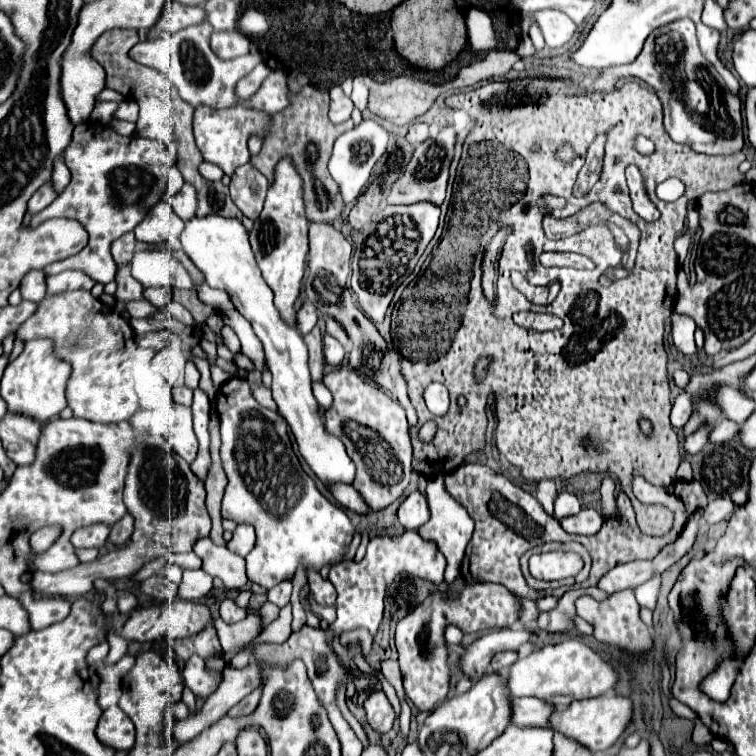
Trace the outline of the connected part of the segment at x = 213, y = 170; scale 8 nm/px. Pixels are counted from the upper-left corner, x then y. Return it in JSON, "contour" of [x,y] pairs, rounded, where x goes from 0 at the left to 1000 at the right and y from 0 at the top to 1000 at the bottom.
{"contour":[[[266,214],[263,228],[269,230],[269,235],[274,235],[279,241],[290,241],[295,235],[295,228],[284,217],[276,217],[276,214]]]}

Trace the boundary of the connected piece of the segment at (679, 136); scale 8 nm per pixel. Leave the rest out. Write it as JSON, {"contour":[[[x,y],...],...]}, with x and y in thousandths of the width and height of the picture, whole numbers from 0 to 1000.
{"contour":[[[896,26],[872,40],[864,40],[856,50],[848,71],[840,82],[803,90],[774,119],[811,119],[816,103],[840,101],[866,116],[877,135],[880,172],[898,188],[909,190],[927,204],[964,206],[983,198],[983,161],[980,161],[980,130],[970,124],[943,85],[927,71],[919,50],[917,26]]]}

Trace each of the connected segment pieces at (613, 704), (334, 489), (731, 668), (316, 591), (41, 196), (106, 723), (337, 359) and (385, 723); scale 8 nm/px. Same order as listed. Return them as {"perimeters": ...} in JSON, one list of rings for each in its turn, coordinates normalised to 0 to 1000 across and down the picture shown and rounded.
{"perimeters":[[[[798,918],[790,923],[779,923],[779,926],[766,926],[758,929],[753,937],[747,939],[737,939],[731,944],[729,952],[729,963],[739,966],[747,974],[761,976],[763,981],[779,987],[782,995],[795,995],[808,989],[832,963],[832,958],[837,955],[840,939],[837,939],[837,929],[829,921],[819,921],[819,918]]],[[[440,638],[440,640],[433,640],[433,648],[443,656],[443,661],[456,669],[456,672],[464,672],[475,680],[485,677],[488,672],[483,669],[483,664],[478,664],[475,659],[475,651],[470,651],[470,646],[464,640],[456,640],[456,638]]],[[[954,878],[954,884],[948,884],[948,889],[938,892],[933,897],[933,902],[927,905],[927,913],[940,921],[943,926],[962,926],[964,923],[964,913],[970,907],[970,899],[975,894],[975,878]]],[[[411,751],[406,759],[409,759],[409,762],[406,762],[406,770],[409,770],[409,778],[411,778],[417,794],[419,794],[422,799],[427,799],[427,802],[443,799],[443,788],[446,788],[446,786],[443,786],[440,772],[438,772],[435,767],[427,767],[425,759],[422,759],[417,751]]],[[[62,241],[62,243],[57,243],[44,259],[41,259],[41,265],[38,265],[38,280],[54,280],[57,275],[62,275],[73,262],[75,262],[78,257],[73,254],[73,249],[70,249],[70,241]]],[[[147,934],[136,942],[128,958],[128,976],[134,984],[155,995],[173,992],[179,984],[179,960],[157,934]]],[[[433,442],[427,444],[427,463],[430,463],[430,479],[435,484],[440,484],[440,487],[446,487],[454,479],[454,474],[456,474],[454,458],[443,447],[438,447]]],[[[493,913],[485,926],[483,926],[483,942],[485,942],[485,955],[488,960],[501,968],[501,971],[509,971],[520,963],[520,955],[522,955],[522,939],[515,929],[515,923],[509,921],[507,913]]]]}

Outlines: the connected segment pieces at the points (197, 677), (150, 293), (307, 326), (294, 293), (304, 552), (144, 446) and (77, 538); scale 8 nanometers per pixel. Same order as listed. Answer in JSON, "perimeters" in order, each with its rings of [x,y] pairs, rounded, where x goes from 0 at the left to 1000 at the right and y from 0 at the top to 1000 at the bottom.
{"perimeters":[[[[253,868],[245,881],[242,881],[242,899],[245,899],[245,907],[253,910],[253,915],[258,921],[266,921],[266,923],[274,923],[282,910],[287,910],[290,905],[290,889],[284,892],[276,892],[271,886],[271,878],[266,873],[266,868]]],[[[192,381],[192,397],[200,402],[218,407],[229,397],[229,384],[226,381]]],[[[403,399],[401,407],[393,413],[393,437],[403,444],[414,437],[417,429],[419,429],[419,410],[411,399]]],[[[374,206],[369,217],[364,220],[361,246],[353,254],[351,275],[337,294],[337,302],[332,304],[332,328],[337,333],[337,344],[348,360],[351,373],[364,389],[364,405],[372,413],[382,429],[390,429],[390,410],[388,402],[398,384],[398,370],[403,360],[403,344],[406,344],[406,304],[409,291],[403,286],[403,270],[401,270],[401,238],[388,222],[385,206]]],[[[306,500],[290,513],[290,553],[292,553],[292,608],[303,640],[298,646],[292,683],[300,688],[321,690],[337,696],[340,720],[327,735],[327,765],[345,772],[348,778],[361,778],[377,765],[388,765],[393,746],[401,741],[403,751],[417,749],[419,754],[433,743],[448,743],[456,733],[459,720],[467,712],[467,693],[459,680],[438,667],[417,643],[417,638],[401,624],[380,574],[377,553],[366,545],[348,540],[332,519],[329,505],[319,500]]],[[[197,577],[176,590],[165,632],[163,664],[179,688],[179,701],[168,722],[155,725],[149,733],[139,733],[126,743],[104,746],[102,751],[86,757],[46,757],[41,778],[62,788],[107,788],[120,783],[126,765],[152,767],[176,762],[197,741],[218,735],[221,730],[253,730],[255,714],[261,714],[261,709],[276,709],[279,688],[271,675],[269,638],[253,624],[250,614],[237,606],[229,593],[224,593],[224,587],[210,577]]],[[[120,693],[118,698],[104,698],[94,709],[94,717],[101,725],[134,725],[142,717],[144,696]]]]}

